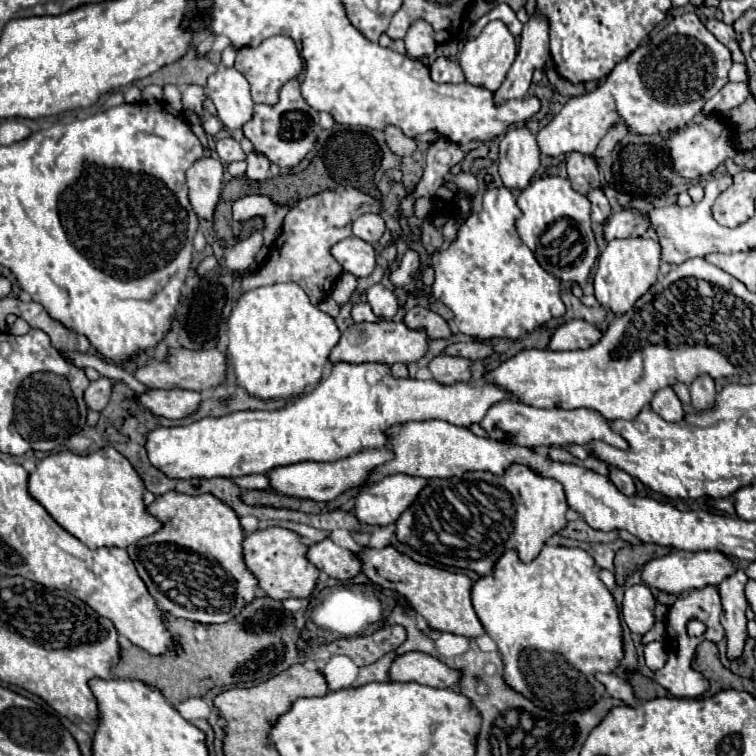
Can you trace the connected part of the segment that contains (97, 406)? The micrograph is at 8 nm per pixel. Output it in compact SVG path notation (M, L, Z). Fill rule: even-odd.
M100 378L96 382L90 382L90 386L84 392L84 402L86 402L88 410L102 412L110 400L110 392L112 392L112 382L108 378Z

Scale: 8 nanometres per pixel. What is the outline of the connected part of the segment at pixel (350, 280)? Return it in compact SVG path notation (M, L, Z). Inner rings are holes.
M344 272L344 274L336 280L330 296L332 296L332 300L336 300L338 304L346 304L346 302L350 302L356 286L358 286L358 278L356 278L354 274L350 274L350 272Z

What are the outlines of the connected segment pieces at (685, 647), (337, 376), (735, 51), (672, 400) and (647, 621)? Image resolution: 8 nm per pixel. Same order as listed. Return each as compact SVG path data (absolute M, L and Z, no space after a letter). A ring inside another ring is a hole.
M708 586L704 590L692 590L692 592L684 594L684 596L680 596L668 610L668 620L666 620L668 662L664 664L662 670L656 672L658 674L656 682L662 684L666 690L670 690L674 696L680 696L680 698L696 698L696 696L700 696L708 688L708 684L706 684L706 680L702 680L702 674L698 674L698 672L694 672L690 668L694 650L702 640L720 642L722 638L724 638L724 628L720 624L720 596L718 596L718 590L714 586ZM692 618L706 624L706 632L702 636L698 636L698 638L692 638L688 634L688 622Z
M338 362L332 366L328 378L310 394L300 396L298 400L286 404L282 410L246 410L246 412L232 412L228 416L222 418L202 418L196 420L192 424L186 426L176 426L176 428L156 428L148 434L148 458L150 462L160 468L166 476L170 478L218 478L218 476L226 476L226 478L238 478L238 476L246 476L246 474L268 474L268 470L272 470L272 466L290 466L292 462L306 462L306 460L314 460L314 462L336 462L336 458L346 458L348 454L356 454L360 450L368 450L368 448L384 448L388 444L388 438L384 438L384 430L388 430L388 426L396 426L396 424L404 424L404 422L414 422L414 420L446 420L452 422L456 426L464 426L470 428L472 424L478 424L484 414L488 412L490 406L494 406L500 400L510 398L512 394L508 394L508 390L500 390L500 386L496 386L494 382L466 382L466 384L454 384L454 386L444 386L438 384L434 380L416 380L416 378L394 378L390 374L390 368L378 362L372 364L348 364L348 362Z
M712 18L712 34L724 46L728 46L728 50L732 52L732 56L736 60L742 60L742 52L740 52L740 46L738 46L738 40L736 40L736 30L732 30L732 24L726 24L726 22L720 22L720 20Z
M662 388L656 392L650 408L662 416L666 422L680 422L680 418L684 418L684 408L682 402L678 400L678 396L674 394L672 388Z
M646 584L628 586L622 600L622 618L634 634L646 634L654 626L654 596Z

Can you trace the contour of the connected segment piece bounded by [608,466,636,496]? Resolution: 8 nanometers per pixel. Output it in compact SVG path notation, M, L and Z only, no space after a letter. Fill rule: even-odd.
M608 466L610 474L608 474L608 480L622 492L622 494L628 494L628 496L634 496L636 488L634 488L634 480L624 472L624 470L616 470L614 466Z

